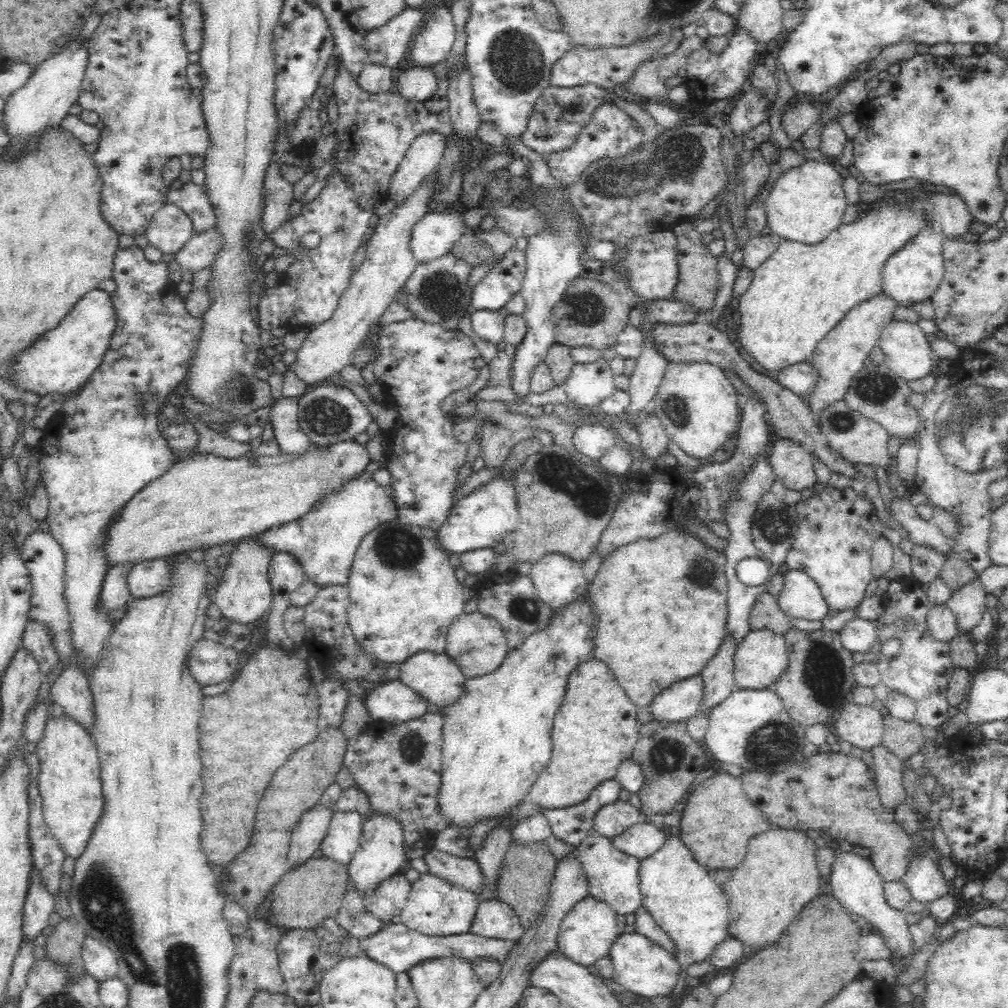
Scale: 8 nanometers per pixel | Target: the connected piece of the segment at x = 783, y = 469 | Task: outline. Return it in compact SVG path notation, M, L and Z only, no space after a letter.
M773 438L769 464L776 479L792 490L812 489L817 482L811 454L789 439Z

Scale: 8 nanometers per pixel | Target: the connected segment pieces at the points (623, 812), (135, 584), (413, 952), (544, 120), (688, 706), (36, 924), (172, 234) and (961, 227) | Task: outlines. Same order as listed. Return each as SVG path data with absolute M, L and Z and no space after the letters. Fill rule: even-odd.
M618 799L602 806L594 814L592 826L598 834L612 838L612 836L622 834L630 826L643 821L644 817L638 808L631 805L629 801Z
M166 557L137 562L126 574L126 586L132 598L148 598L168 591L172 586L170 563Z
M392 922L384 924L382 928L377 930L376 934L359 940L361 954L366 955L369 959L374 960L374 962L378 962L378 964L386 966L386 968L389 968L396 974L407 972L413 966L433 958L458 957L470 963L478 959L490 959L498 961L501 966L509 953L514 950L516 944L518 944L518 941L485 938L469 932L446 937L427 936L426 934L410 930L402 923L396 924Z
M551 84L538 96L520 140L524 146L541 155L564 150L572 146L574 136L580 132L584 122L592 116L592 110L608 100L611 100L611 91L594 84L577 87L557 87Z
M701 674L681 679L658 693L648 706L653 718L659 721L682 722L701 708L704 694Z
M32 868L23 905L23 936L30 941L48 926L50 914L55 910L53 894L46 889L38 869Z
M166 202L149 220L144 235L148 244L159 248L167 259L178 252L194 233L192 219L180 207Z
M936 193L926 194L925 204L928 206L932 220L940 231L947 236L960 236L968 232L970 222L974 217L970 215L966 204L955 194Z

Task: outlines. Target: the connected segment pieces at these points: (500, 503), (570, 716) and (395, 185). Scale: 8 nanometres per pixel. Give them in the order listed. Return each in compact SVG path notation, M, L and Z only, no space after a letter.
M500 473L486 485L460 498L436 532L437 540L443 545L444 550L449 554L461 555L471 550L493 548L514 532L519 522L514 486L514 482L508 481Z
M592 658L575 667L566 680L564 700L554 714L550 762L538 775L526 798L545 809L559 809L586 800L604 780L615 778L622 758L631 756L638 742L636 706L616 684L604 662Z
M437 130L420 132L420 134L414 138L412 144L410 144L410 148L406 151L406 156L398 165L390 181L389 195L387 198L394 201L396 207L403 205L410 196L414 196L414 192L418 190L424 178L439 166L446 146L446 134L442 134Z

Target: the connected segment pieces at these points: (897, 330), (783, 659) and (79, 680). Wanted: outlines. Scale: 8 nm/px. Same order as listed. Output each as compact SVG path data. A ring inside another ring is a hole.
M893 320L882 330L878 345L885 356L886 366L902 377L904 380L916 380L930 372L934 353L930 350L930 344L926 341L926 333L922 331L918 323Z
M770 629L750 630L737 644L734 653L734 679L736 688L771 688L788 666L788 651L783 635Z
M69 661L51 686L49 699L71 716L78 724L90 731L94 722L93 698L87 676L78 664Z

